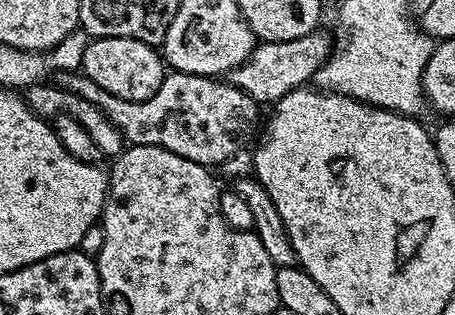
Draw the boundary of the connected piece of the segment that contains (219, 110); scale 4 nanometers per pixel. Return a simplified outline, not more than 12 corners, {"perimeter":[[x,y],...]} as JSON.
{"perimeter":[[80,71],[128,145],[221,166],[257,136],[258,102],[224,79],[172,71],[118,99]]}

